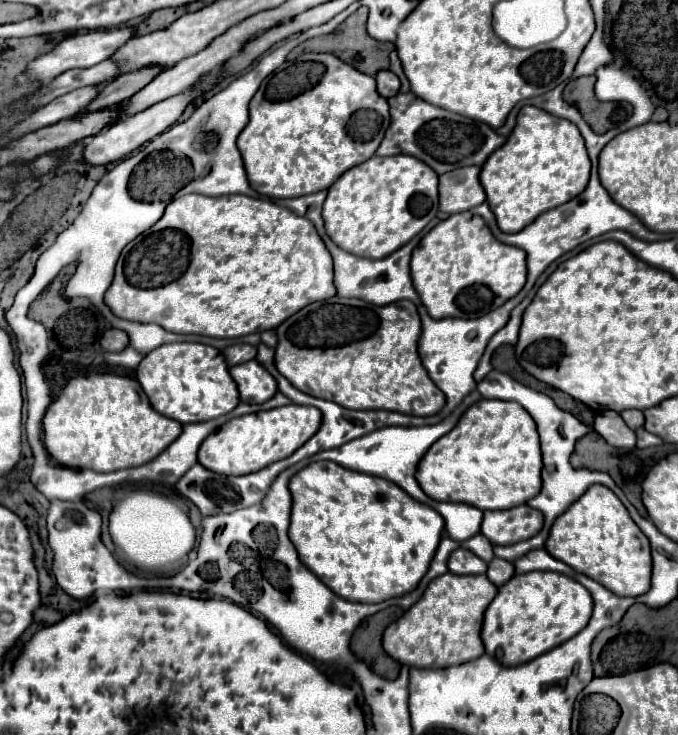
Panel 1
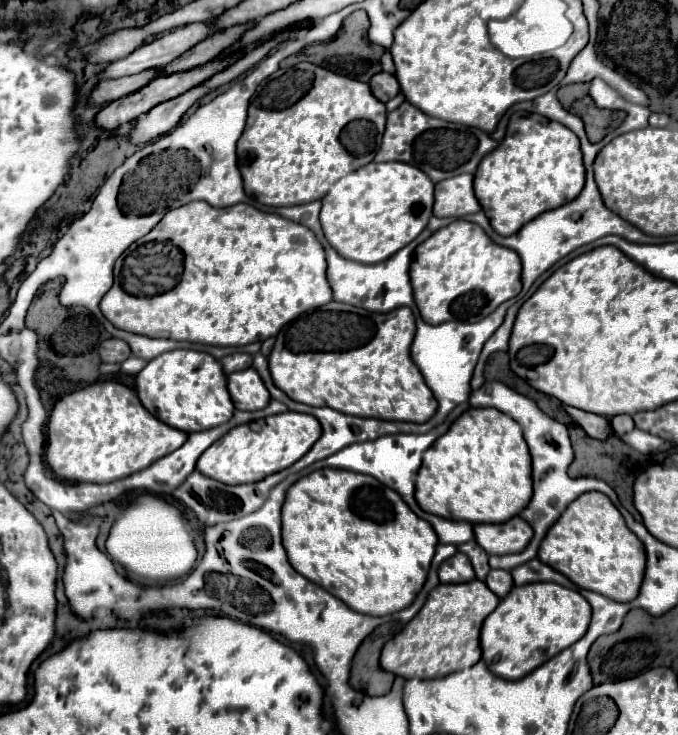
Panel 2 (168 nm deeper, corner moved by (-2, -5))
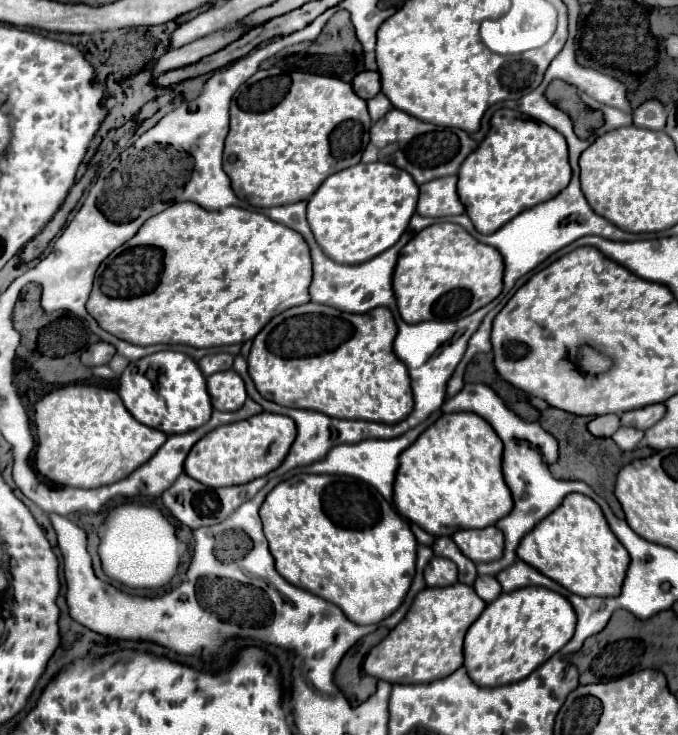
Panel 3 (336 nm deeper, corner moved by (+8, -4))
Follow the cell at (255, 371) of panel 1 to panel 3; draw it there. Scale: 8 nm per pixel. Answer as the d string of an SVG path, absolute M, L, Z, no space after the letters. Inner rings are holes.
M228 370L228 372L212 374L206 380L208 380L208 392L212 398L214 410L234 412L244 406L248 394L240 374L236 374L234 370Z

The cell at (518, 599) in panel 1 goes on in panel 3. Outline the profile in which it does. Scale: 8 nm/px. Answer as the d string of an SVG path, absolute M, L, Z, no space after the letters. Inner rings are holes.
M528 586L514 592L504 592L496 602L490 602L486 610L480 614L480 618L468 628L466 640L464 640L464 666L468 670L468 676L478 686L504 686L518 682L526 678L532 670L536 670L540 664L544 664L554 652L558 652L574 634L576 628L576 614L572 604L542 586Z

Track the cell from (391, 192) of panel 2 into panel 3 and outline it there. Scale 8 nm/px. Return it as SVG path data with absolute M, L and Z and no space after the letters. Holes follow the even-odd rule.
M360 162L322 182L316 194L308 200L308 224L320 248L334 262L362 264L400 240L416 212L416 202L418 186L406 170L384 162Z

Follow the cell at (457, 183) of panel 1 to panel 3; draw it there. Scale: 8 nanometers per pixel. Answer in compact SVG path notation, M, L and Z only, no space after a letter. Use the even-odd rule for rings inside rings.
M456 176L436 178L436 182L426 182L420 186L420 200L416 212L420 216L454 216L464 214L464 206L456 194Z

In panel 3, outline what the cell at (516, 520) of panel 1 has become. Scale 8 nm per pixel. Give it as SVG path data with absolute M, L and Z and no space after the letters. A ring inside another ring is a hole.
M488 526L484 530L458 530L452 538L462 554L476 564L502 558L504 534L496 526Z

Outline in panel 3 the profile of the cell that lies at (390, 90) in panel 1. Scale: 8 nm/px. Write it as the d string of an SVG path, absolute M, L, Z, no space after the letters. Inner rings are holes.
M360 72L360 74L356 74L356 78L352 80L352 88L354 88L354 92L356 92L360 98L370 100L370 98L374 98L374 96L382 90L380 74L378 74L378 72Z

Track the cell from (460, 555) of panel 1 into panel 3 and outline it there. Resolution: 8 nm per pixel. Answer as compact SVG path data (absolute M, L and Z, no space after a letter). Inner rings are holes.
M434 556L424 570L424 578L428 586L450 586L458 582L458 568L452 560Z

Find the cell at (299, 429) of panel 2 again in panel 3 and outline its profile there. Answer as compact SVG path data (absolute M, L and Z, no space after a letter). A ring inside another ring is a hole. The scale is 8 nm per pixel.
M262 412L252 416L250 420L232 422L208 432L188 454L184 470L194 480L212 488L246 484L254 478L266 476L268 472L276 470L288 456L294 440L296 440L296 424L292 422L292 418Z

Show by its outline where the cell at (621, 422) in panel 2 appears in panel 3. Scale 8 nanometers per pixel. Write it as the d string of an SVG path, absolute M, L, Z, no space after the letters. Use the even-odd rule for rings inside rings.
M606 414L606 416L598 416L588 424L588 430L594 436L612 436L620 426L620 420L616 414Z

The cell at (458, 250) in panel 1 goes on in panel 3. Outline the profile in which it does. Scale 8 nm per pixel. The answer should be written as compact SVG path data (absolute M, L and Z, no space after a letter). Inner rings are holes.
M438 222L418 232L400 250L392 286L404 322L458 320L502 292L502 274L504 260L496 248L476 242L460 224Z

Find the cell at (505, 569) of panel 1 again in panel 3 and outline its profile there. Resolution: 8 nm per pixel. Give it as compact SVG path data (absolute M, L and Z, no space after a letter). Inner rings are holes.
M478 576L476 584L474 584L474 590L484 602L492 602L502 592L496 576Z

